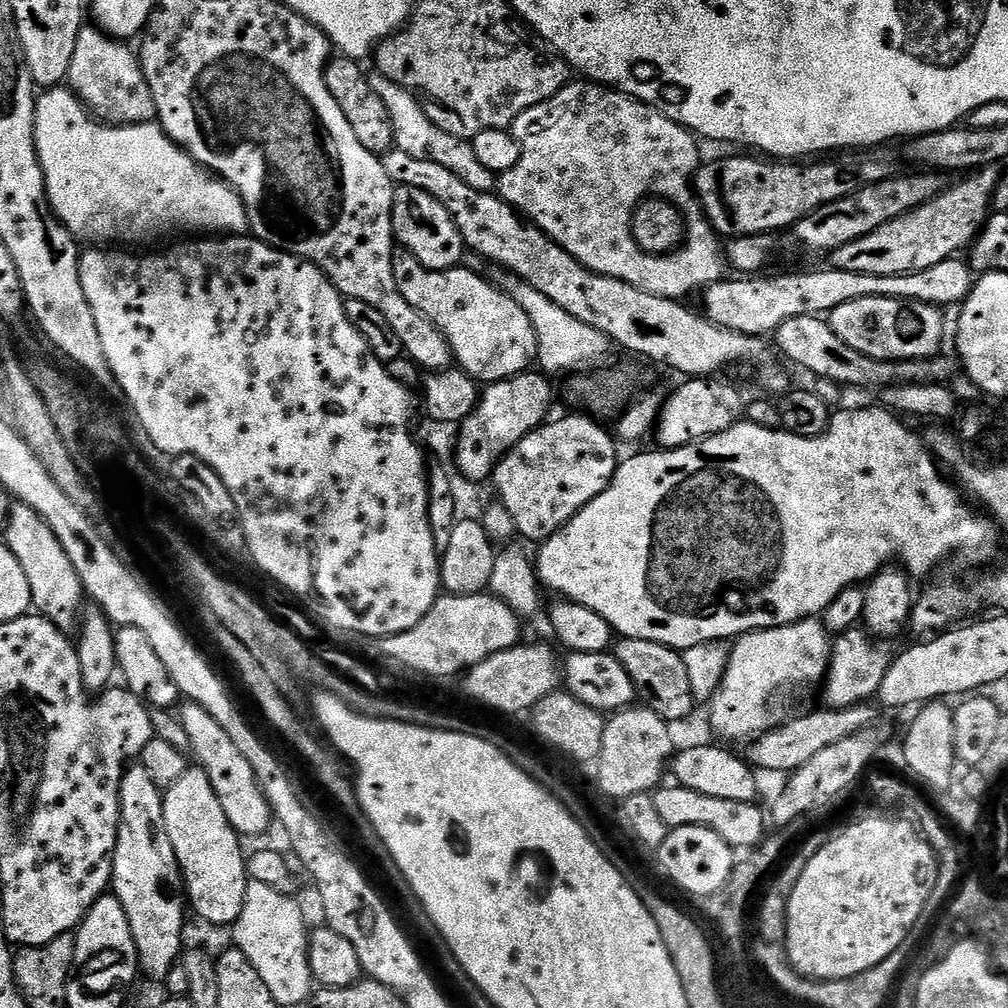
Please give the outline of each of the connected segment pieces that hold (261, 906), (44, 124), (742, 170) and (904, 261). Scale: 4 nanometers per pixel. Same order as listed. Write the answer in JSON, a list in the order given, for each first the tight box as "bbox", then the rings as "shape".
[{"bbox":[230,879,314,1006],"shape":[[[249,879],[244,909],[230,928],[236,939],[233,940],[235,947],[240,948],[246,958],[250,958],[262,982],[270,986],[270,994],[274,994],[282,1006],[300,1004],[303,1000],[305,1003],[314,991],[312,967],[308,961],[310,927],[296,902],[293,897],[284,896],[278,890],[270,890],[270,886],[262,882]]]},{"bbox":[36,86,249,246],"shape":[[[57,86],[39,93],[36,101],[36,153],[40,159],[40,165],[44,171],[44,181],[48,200],[52,203],[52,210],[56,217],[68,227],[69,232],[81,241],[108,242],[104,240],[121,240],[121,245],[132,246],[139,240],[148,240],[155,232],[168,232],[171,228],[197,228],[200,234],[244,234],[249,231],[248,212],[244,209],[244,203],[238,193],[229,184],[224,183],[219,176],[201,166],[193,156],[189,156],[183,148],[180,148],[171,140],[159,123],[150,124],[106,124],[93,118],[88,109],[81,104],[79,98],[67,87]]]},{"bbox":[694,150,898,238],"shape":[[[856,150],[851,154],[840,154],[835,158],[825,159],[828,160],[825,164],[804,162],[801,163],[804,164],[801,168],[796,162],[773,162],[771,159],[757,158],[752,154],[744,155],[748,156],[728,156],[725,160],[712,160],[709,164],[707,161],[701,163],[696,171],[694,196],[700,199],[699,207],[712,223],[712,229],[724,238],[780,234],[783,228],[791,229],[802,218],[806,218],[806,214],[830,202],[838,202],[838,198],[846,198],[859,188],[865,188],[874,182],[882,182],[898,172],[895,162],[884,153],[884,150]]]},{"bbox":[830,166,1001,276],"shape":[[[996,166],[977,168],[961,175],[957,179],[960,180],[957,184],[952,184],[949,188],[947,185],[933,200],[910,210],[906,214],[902,214],[898,218],[894,218],[890,222],[886,222],[886,226],[878,226],[878,230],[874,230],[854,242],[846,242],[844,246],[838,246],[830,254],[831,267],[838,270],[850,270],[854,274],[897,276],[907,272],[930,270],[930,266],[938,266],[938,262],[953,259],[957,254],[960,254],[964,247],[965,251],[976,238],[992,208],[992,195],[1001,175],[1001,169]]]}]

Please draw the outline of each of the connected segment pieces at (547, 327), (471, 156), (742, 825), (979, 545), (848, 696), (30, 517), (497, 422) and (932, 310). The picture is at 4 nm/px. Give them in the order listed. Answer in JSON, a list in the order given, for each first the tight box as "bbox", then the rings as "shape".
[{"bbox":[490,270,610,374],"shape":[[[496,270],[496,273],[491,273],[490,279],[497,288],[500,288],[510,298],[514,298],[514,302],[518,302],[518,306],[522,306],[522,310],[526,310],[526,318],[530,318],[530,326],[534,326],[536,364],[545,373],[572,372],[571,374],[576,374],[581,370],[592,370],[599,365],[596,363],[607,354],[608,348],[610,349],[610,341],[607,336],[594,330],[594,326],[586,326],[586,322],[578,322],[578,318],[574,318],[574,314],[566,314],[566,310],[562,310],[562,306],[550,302],[550,298],[546,298],[546,294],[534,290],[534,286],[530,286],[530,282],[518,278],[518,274],[507,270]]]},{"bbox":[368,71,497,191],"shape":[[[373,71],[369,75],[368,81],[370,86],[374,86],[374,94],[378,94],[378,98],[382,98],[382,102],[390,114],[395,147],[401,148],[403,152],[411,154],[419,160],[438,162],[438,166],[446,166],[446,170],[450,170],[450,174],[458,174],[458,178],[462,178],[462,182],[466,182],[466,186],[474,186],[474,190],[497,191],[497,173],[486,170],[486,166],[482,166],[482,161],[474,154],[474,146],[470,140],[463,140],[454,134],[446,134],[446,130],[434,126],[434,122],[430,122],[430,118],[426,118],[426,110],[422,110],[422,106],[414,98],[414,94],[410,94],[405,88],[394,82],[390,82],[390,78],[386,78],[381,72]]]},{"bbox":[651,786,766,850],"shape":[[[661,786],[651,793],[654,798],[654,806],[658,809],[658,815],[662,817],[662,822],[666,822],[666,826],[671,830],[674,828],[681,828],[682,826],[702,826],[706,830],[714,830],[714,834],[718,834],[718,838],[722,838],[733,850],[751,850],[766,835],[764,829],[764,818],[766,822],[766,812],[760,809],[759,803],[747,804],[746,802],[729,802],[722,798],[706,798],[706,794],[694,794],[694,790],[686,790],[679,786]]]},{"bbox":[534,406,997,650],"shape":[[[883,406],[848,408],[837,416],[835,413],[828,421],[828,429],[817,436],[799,436],[780,428],[763,428],[751,422],[741,422],[697,444],[632,456],[617,467],[610,486],[606,486],[598,498],[590,501],[565,528],[559,528],[539,545],[540,553],[534,556],[536,575],[547,591],[549,588],[552,592],[560,592],[556,594],[563,599],[602,614],[602,618],[606,618],[608,625],[621,637],[642,638],[683,650],[702,642],[731,641],[746,632],[778,628],[781,624],[796,624],[800,620],[819,617],[828,609],[830,602],[842,594],[842,590],[863,585],[896,559],[901,560],[899,563],[909,577],[917,578],[926,575],[951,552],[957,552],[960,556],[972,556],[975,552],[990,555],[996,548],[997,525],[987,515],[979,511],[971,512],[964,505],[965,497],[961,489],[950,482],[947,475],[944,477],[940,473],[941,465],[929,452],[927,443],[921,437],[919,440],[903,423],[907,424],[897,413]]]},{"bbox":[822,626,894,708],"shape":[[[860,626],[848,628],[833,639],[832,658],[828,661],[826,679],[822,684],[824,696],[828,699],[825,700],[827,707],[849,708],[851,704],[868,702],[875,697],[894,659],[894,652],[884,644],[887,643],[874,642],[873,637]]]},{"bbox":[3,502,86,633],"shape":[[[19,502],[9,507],[8,519],[3,528],[3,543],[8,545],[10,554],[18,558],[18,566],[22,566],[26,582],[30,582],[30,598],[35,615],[54,622],[54,626],[58,626],[62,633],[75,633],[82,620],[86,593],[78,578],[78,570],[74,570],[74,562],[70,562],[66,550],[62,550],[62,542],[58,542],[54,530],[50,530],[48,523],[29,504]]]},{"bbox":[455,370,556,482],"shape":[[[529,370],[487,385],[481,391],[476,408],[459,425],[455,467],[460,475],[475,482],[484,482],[487,476],[489,479],[501,458],[549,419],[556,392],[547,379],[551,380],[543,371]]]},{"bbox":[830,296,944,360],"shape":[[[867,296],[846,302],[830,313],[830,323],[834,334],[854,346],[862,354],[875,360],[927,360],[941,351],[940,343],[944,340],[944,316],[935,304],[924,304],[920,300],[895,300],[885,296]]]}]

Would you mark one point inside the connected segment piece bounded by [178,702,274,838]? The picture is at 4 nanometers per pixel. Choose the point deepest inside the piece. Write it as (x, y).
(234, 781)

